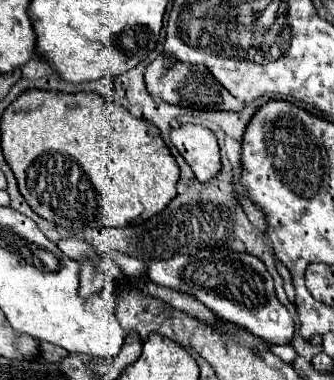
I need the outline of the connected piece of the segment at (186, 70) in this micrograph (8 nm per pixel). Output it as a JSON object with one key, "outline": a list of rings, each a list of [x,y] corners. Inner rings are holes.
{"outline":[[[157,57],[145,69],[145,87],[153,97],[159,97],[165,103],[181,105],[181,107],[203,109],[203,111],[243,111],[245,107],[227,89],[223,89],[223,85],[219,85],[203,65],[187,65],[175,59],[167,61],[165,57]]]}

